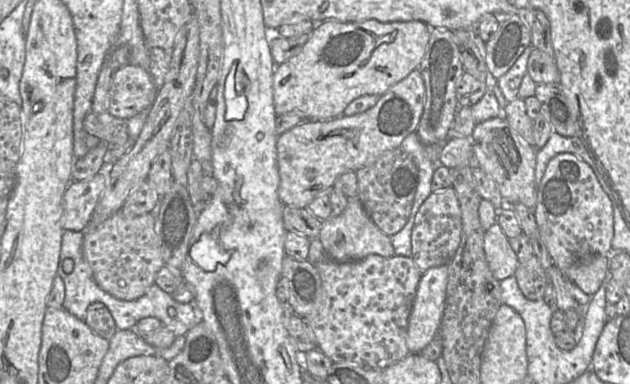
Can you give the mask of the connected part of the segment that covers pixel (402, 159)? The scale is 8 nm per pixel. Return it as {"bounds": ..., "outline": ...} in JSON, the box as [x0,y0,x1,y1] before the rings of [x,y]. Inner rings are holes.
{"bounds":[355,148,419,235],"outline":[[[402,148],[389,150],[355,173],[358,180],[357,197],[369,217],[386,235],[397,234],[408,222],[419,185],[419,169],[412,155]]]}

